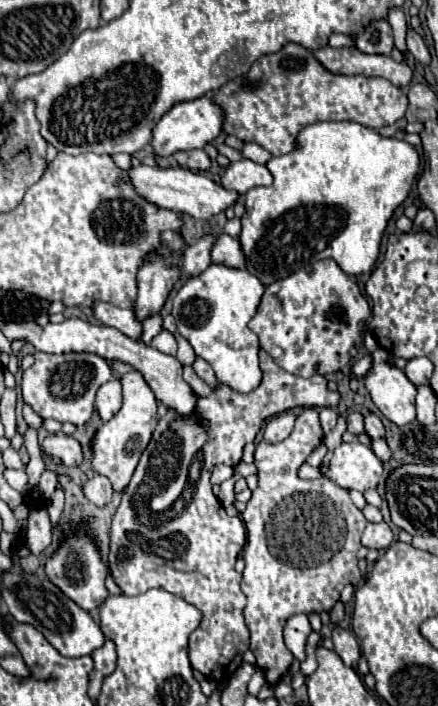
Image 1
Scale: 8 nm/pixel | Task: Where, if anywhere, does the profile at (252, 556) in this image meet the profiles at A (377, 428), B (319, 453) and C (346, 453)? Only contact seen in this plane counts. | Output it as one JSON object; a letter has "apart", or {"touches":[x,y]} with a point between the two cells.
{"A":"apart","B":{"touches":[312,450]},"C":{"touches":[335,483]}}

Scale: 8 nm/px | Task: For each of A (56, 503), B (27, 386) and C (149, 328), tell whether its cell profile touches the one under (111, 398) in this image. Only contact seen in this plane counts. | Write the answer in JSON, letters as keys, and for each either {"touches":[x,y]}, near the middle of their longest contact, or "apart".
{"A":"apart","B":{"touches":[98,388]},"C":"apart"}

